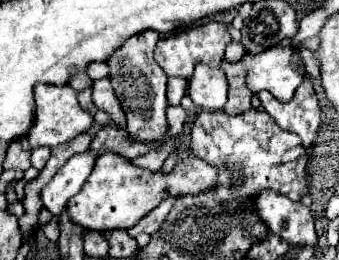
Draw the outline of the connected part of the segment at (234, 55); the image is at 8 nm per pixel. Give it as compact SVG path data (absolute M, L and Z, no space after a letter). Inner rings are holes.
M230 42L228 46L226 46L226 60L228 62L238 62L242 56L246 54L246 50L244 50L244 46L240 44L240 42Z

